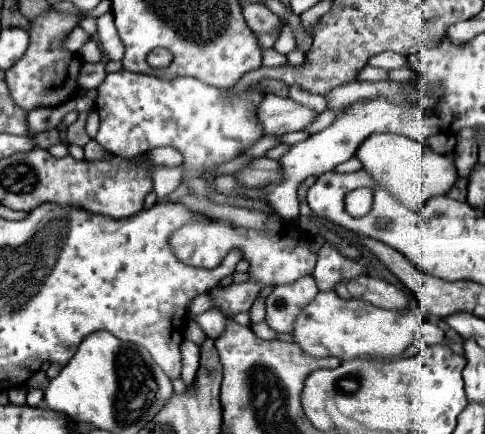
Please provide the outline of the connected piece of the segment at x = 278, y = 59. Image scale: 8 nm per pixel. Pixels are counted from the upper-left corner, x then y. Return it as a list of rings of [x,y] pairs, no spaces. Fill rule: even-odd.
[[[262,49],[262,64],[267,67],[281,66],[287,63],[287,57],[275,49]]]

